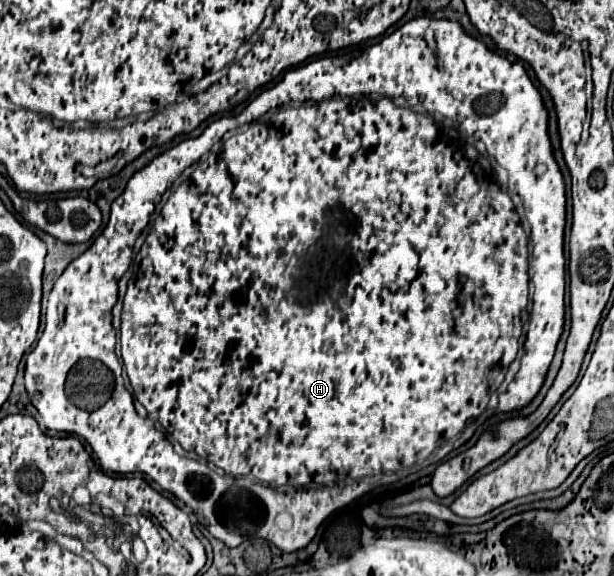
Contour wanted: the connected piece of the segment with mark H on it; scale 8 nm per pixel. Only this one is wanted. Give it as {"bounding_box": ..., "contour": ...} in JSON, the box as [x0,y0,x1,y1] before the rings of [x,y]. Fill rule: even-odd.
{"bounding_box":[24,18,566,552],"contour":[[[414,18],[414,20],[410,20],[410,22],[406,22],[406,24],[404,24],[404,26],[400,26],[400,28],[398,28],[398,30],[394,30],[394,32],[392,32],[392,34],[390,34],[390,36],[386,36],[386,38],[384,38],[384,40],[382,40],[382,42],[378,42],[378,44],[374,44],[374,46],[368,46],[368,48],[364,48],[364,50],[362,50],[362,54],[358,54],[358,56],[352,56],[352,54],[340,54],[340,56],[326,56],[326,58],[320,58],[320,60],[314,60],[314,62],[310,62],[310,64],[306,64],[306,66],[302,66],[302,68],[298,68],[298,70],[290,70],[290,72],[288,72],[288,74],[286,74],[286,76],[284,76],[284,78],[282,78],[282,80],[280,80],[280,82],[278,82],[278,83],[277,83],[277,84],[276,84],[276,85],[275,85],[275,86],[274,86],[274,87],[272,87],[272,88],[271,88],[271,89],[269,89],[269,90],[265,90],[265,91],[264,91],[264,92],[262,92],[262,93],[261,93],[261,94],[260,94],[260,95],[259,95],[259,96],[258,96],[258,97],[256,97],[256,98],[255,98],[255,99],[254,99],[254,100],[252,100],[252,101],[251,101],[251,102],[250,102],[250,103],[249,103],[249,104],[248,104],[248,106],[247,106],[247,107],[246,107],[246,108],[245,108],[245,109],[244,109],[244,110],[243,110],[243,111],[242,111],[242,113],[240,113],[240,114],[237,114],[237,115],[232,115],[232,116],[225,116],[225,117],[223,117],[223,118],[221,118],[221,119],[219,119],[219,120],[218,120],[218,122],[214,122],[214,124],[212,124],[212,126],[210,126],[210,130],[208,130],[208,132],[204,132],[204,134],[202,134],[202,136],[198,136],[198,138],[190,138],[190,140],[184,140],[184,142],[180,142],[180,144],[176,144],[176,146],[174,146],[174,148],[170,148],[170,150],[166,150],[166,152],[164,152],[164,154],[160,154],[160,156],[158,156],[158,158],[154,158],[154,160],[152,160],[152,162],[150,162],[150,164],[148,164],[148,166],[144,166],[144,168],[142,168],[142,170],[138,170],[138,172],[136,172],[136,174],[134,174],[134,176],[132,176],[132,178],[130,178],[130,182],[128,182],[128,186],[126,186],[126,190],[124,190],[124,192],[122,192],[122,194],[120,194],[120,196],[118,196],[118,198],[116,198],[116,200],[114,200],[114,202],[112,202],[112,214],[110,214],[110,222],[108,222],[108,224],[106,224],[106,228],[104,228],[104,232],[102,232],[102,234],[100,234],[100,236],[98,236],[98,238],[96,238],[96,240],[94,240],[94,244],[92,244],[92,246],[90,246],[90,248],[88,248],[88,250],[86,250],[86,252],[84,252],[84,254],[82,254],[82,256],[78,256],[78,258],[76,258],[76,260],[72,260],[72,262],[70,262],[70,266],[68,266],[68,268],[66,268],[66,270],[64,270],[64,274],[62,274],[62,276],[60,276],[60,278],[58,278],[58,280],[56,280],[56,282],[55,282],[55,283],[54,283],[54,288],[52,288],[52,290],[51,290],[51,292],[50,292],[50,294],[49,294],[49,298],[48,298],[48,308],[47,308],[47,311],[46,311],[46,328],[44,328],[44,332],[42,332],[42,336],[40,336],[40,338],[38,338],[38,344],[36,344],[36,348],[34,348],[34,352],[30,352],[30,354],[28,354],[28,358],[26,358],[26,372],[24,372],[24,378],[26,378],[26,390],[28,390],[28,396],[30,396],[30,400],[32,400],[32,404],[34,404],[34,406],[36,406],[36,408],[38,408],[38,412],[40,412],[40,416],[42,416],[42,422],[44,422],[44,426],[46,426],[46,428],[47,428],[47,429],[48,429],[48,430],[50,430],[50,431],[52,431],[52,432],[70,432],[70,434],[78,434],[78,436],[82,436],[82,438],[84,438],[84,440],[88,440],[88,444],[90,444],[90,446],[92,446],[92,450],[94,450],[94,452],[96,452],[96,456],[98,456],[98,460],[100,460],[100,464],[102,464],[102,468],[104,468],[104,470],[110,470],[110,472],[114,472],[114,473],[118,473],[118,474],[129,474],[129,475],[130,475],[130,474],[134,474],[134,473],[140,473],[140,472],[141,472],[141,473],[143,473],[143,474],[145,474],[145,475],[147,475],[147,476],[149,476],[149,478],[150,478],[150,479],[152,479],[152,481],[153,481],[153,482],[155,482],[155,483],[156,483],[156,484],[157,484],[157,485],[158,485],[158,487],[160,487],[160,488],[162,488],[162,490],[166,490],[166,492],[170,492],[170,493],[171,493],[171,494],[174,494],[174,496],[176,496],[176,498],[180,498],[180,500],[182,500],[182,502],[184,502],[184,504],[186,504],[186,506],[188,506],[188,508],[192,508],[192,512],[194,512],[194,514],[198,514],[198,516],[200,516],[200,518],[202,518],[202,520],[204,520],[204,526],[206,526],[206,528],[208,528],[208,530],[210,530],[210,534],[212,534],[212,536],[214,536],[214,538],[218,538],[218,540],[222,540],[222,542],[224,542],[224,544],[226,544],[226,546],[228,546],[228,548],[236,548],[236,546],[238,546],[238,544],[240,544],[240,542],[244,542],[244,540],[248,540],[248,538],[264,538],[264,540],[268,540],[268,542],[272,542],[272,544],[276,544],[276,546],[278,546],[278,548],[280,548],[280,550],[282,550],[282,552],[294,552],[294,550],[300,550],[300,548],[304,548],[304,546],[306,546],[306,544],[308,544],[308,542],[310,542],[310,540],[312,540],[312,538],[314,538],[314,534],[316,534],[316,530],[318,530],[318,526],[320,526],[320,524],[322,524],[322,522],[324,522],[324,520],[326,520],[326,518],[328,518],[328,516],[330,516],[330,514],[332,514],[332,512],[334,512],[334,510],[340,510],[340,508],[344,508],[344,506],[348,506],[348,504],[350,504],[350,502],[354,502],[354,500],[358,500],[358,498],[360,498],[360,496],[362,496],[362,494],[366,494],[366,492],[370,492],[370,490],[372,490],[372,484],[366,484],[366,482],[358,482],[358,484],[356,484],[356,486],[354,486],[354,488],[350,488],[350,486],[346,486],[346,488],[342,488],[342,490],[340,490],[340,486],[331,486],[331,485],[333,485],[333,484],[334,484],[334,483],[332,483],[332,482],[341,482],[341,481],[343,481],[343,475],[347,475],[347,476],[350,476],[350,477],[352,477],[352,478],[362,478],[362,476],[374,476],[374,474],[382,474],[382,472],[396,472],[396,470],[402,470],[402,468],[406,468],[406,466],[412,466],[412,464],[414,464],[414,462],[418,462],[418,460],[422,460],[422,458],[426,458],[426,456],[428,456],[428,454],[430,454],[430,452],[432,452],[432,450],[434,450],[434,448],[438,448],[438,446],[440,446],[440,444],[442,444],[442,442],[446,442],[446,440],[450,440],[450,438],[454,438],[454,436],[456,436],[456,434],[458,434],[458,432],[460,432],[460,430],[464,430],[464,426],[466,426],[466,424],[468,424],[468,420],[472,420],[472,418],[476,418],[476,416],[480,416],[480,414],[482,414],[482,410],[484,410],[484,408],[486,408],[486,404],[488,404],[488,398],[490,398],[490,394],[492,394],[492,390],[496,390],[496,388],[498,388],[498,384],[500,384],[500,382],[502,382],[502,380],[504,380],[504,374],[506,374],[506,368],[508,368],[508,364],[510,364],[510,362],[512,362],[512,360],[514,360],[514,358],[516,358],[516,352],[518,352],[518,338],[520,338],[520,334],[522,334],[522,326],[524,326],[524,322],[526,322],[526,320],[528,320],[528,310],[526,310],[526,306],[528,306],[528,280],[530,280],[530,278],[528,278],[528,238],[526,238],[526,234],[524,234],[524,230],[522,230],[522,228],[520,228],[520,222],[518,222],[518,214],[516,214],[516,212],[514,212],[514,204],[512,204],[512,200],[510,200],[510,196],[508,196],[508,192],[506,192],[506,188],[504,188],[504,186],[502,186],[502,184],[500,184],[500,180],[498,180],[498,176],[496,176],[496,168],[494,168],[494,163],[497,163],[497,164],[499,164],[499,165],[500,165],[500,166],[504,166],[504,168],[506,168],[506,172],[508,172],[508,178],[510,178],[510,180],[508,180],[508,186],[510,186],[510,192],[514,192],[514,194],[518,194],[518,196],[520,196],[520,198],[522,198],[522,202],[524,202],[524,212],[525,212],[525,215],[526,215],[526,218],[528,218],[528,222],[530,222],[530,244],[532,244],[532,252],[530,252],[530,266],[532,266],[532,268],[534,268],[534,274],[532,274],[532,282],[534,282],[534,298],[532,298],[532,302],[534,302],[534,304],[532,304],[532,314],[530,314],[530,328],[528,328],[528,334],[526,334],[526,352],[524,352],[524,356],[522,356],[522,364],[520,364],[520,370],[518,370],[518,372],[516,372],[516,376],[514,376],[514,380],[512,380],[512,382],[510,382],[510,384],[508,384],[508,388],[506,388],[506,392],[502,392],[502,394],[498,394],[498,406],[500,406],[500,410],[516,410],[516,408],[522,408],[522,406],[524,406],[524,404],[528,404],[528,402],[530,402],[530,400],[532,400],[532,398],[534,398],[534,396],[536,396],[536,394],[538,394],[538,390],[540,390],[540,386],[542,386],[542,382],[544,382],[544,376],[546,376],[546,370],[548,370],[548,366],[550,366],[550,362],[552,362],[552,356],[554,356],[554,348],[556,348],[556,344],[558,344],[558,338],[560,338],[560,334],[562,334],[562,330],[564,330],[564,224],[566,224],[566,196],[564,196],[564,178],[562,178],[562,174],[560,174],[560,168],[558,168],[558,164],[556,164],[556,160],[554,160],[554,154],[552,154],[552,146],[550,146],[550,138],[548,138],[548,112],[546,112],[546,108],[544,108],[544,104],[542,104],[542,98],[540,98],[540,92],[538,92],[538,90],[536,90],[536,86],[534,86],[534,84],[532,84],[532,80],[530,80],[530,78],[528,78],[528,74],[526,74],[526,70],[524,70],[524,66],[522,66],[522,62],[518,62],[518,60],[512,60],[512,58],[510,58],[510,56],[504,56],[504,54],[500,54],[500,52],[496,52],[496,50],[492,50],[492,48],[490,48],[490,46],[488,46],[488,44],[486,44],[486,42],[482,42],[482,40],[476,40],[476,38],[472,38],[472,36],[468,36],[468,34],[466,34],[466,32],[464,32],[464,30],[462,30],[462,26],[460,26],[460,24],[458,24],[458,22],[454,22],[454,20],[434,20],[434,18]],[[244,124],[248,124],[248,130],[246,130],[246,132],[242,132],[242,134],[234,134],[234,136],[232,136],[232,138],[228,138],[228,140],[224,140],[224,136],[226,136],[226,132],[232,132],[232,130],[236,130],[236,128],[238,128],[238,126],[244,126]],[[474,142],[484,142],[484,144],[486,144],[486,150],[488,150],[488,154],[490,154],[490,156],[494,156],[494,158],[490,158],[490,156],[488,156],[488,154],[484,154],[484,152],[478,152],[478,150],[476,150],[476,146],[474,146]],[[194,162],[196,162],[196,164],[198,164],[198,168],[196,168],[196,170],[194,170],[194,174],[192,174],[192,178],[190,178],[190,180],[188,180],[188,182],[184,182],[184,184],[182,184],[182,186],[180,186],[180,188],[178,188],[178,190],[176,190],[176,192],[172,192],[172,196],[170,196],[170,200],[168,200],[168,202],[166,202],[166,204],[164,204],[164,208],[162,208],[162,212],[160,212],[160,216],[158,216],[158,218],[156,218],[156,222],[154,222],[154,219],[152,219],[152,220],[151,220],[151,221],[150,221],[150,216],[152,216],[152,210],[156,210],[156,204],[158,204],[158,202],[160,202],[160,198],[162,198],[162,194],[164,194],[164,192],[166,192],[166,190],[168,190],[168,188],[170,188],[170,186],[172,186],[172,184],[174,184],[174,182],[176,182],[176,180],[178,180],[178,176],[180,176],[180,174],[182,174],[182,172],[184,172],[184,170],[186,170],[186,168],[188,168],[188,166],[190,166],[190,164],[194,164]],[[134,242],[135,242],[135,244],[143,244],[143,243],[144,243],[144,246],[142,246],[142,248],[140,248],[140,252],[138,252],[138,254],[136,254],[136,258],[134,258],[134,264],[132,264],[132,276],[130,276],[130,282],[128,282],[128,284],[127,284],[127,282],[126,282],[126,281],[127,281],[127,279],[128,279],[128,277],[125,277],[125,278],[124,278],[124,279],[123,279],[123,281],[125,281],[125,282],[124,282],[124,284],[121,284],[121,283],[120,283],[120,282],[118,282],[118,280],[120,280],[120,278],[122,278],[122,276],[124,276],[124,274],[126,274],[126,270],[128,270],[128,266],[130,266],[130,262],[132,262],[132,248],[134,248]],[[120,344],[122,344],[122,360],[124,360],[124,366],[126,366],[126,372],[128,372],[128,378],[130,378],[130,384],[132,384],[132,388],[134,388],[134,394],[136,394],[136,400],[140,400],[140,402],[142,402],[142,404],[144,404],[144,408],[146,408],[146,410],[148,410],[148,416],[150,416],[150,418],[152,418],[152,420],[156,420],[156,422],[160,422],[160,424],[162,424],[162,426],[164,426],[164,429],[163,429],[163,428],[161,428],[161,430],[162,430],[162,431],[164,431],[164,430],[166,430],[166,432],[168,432],[168,434],[170,434],[170,436],[172,436],[172,438],[174,438],[174,440],[176,440],[176,442],[180,442],[180,446],[182,446],[182,448],[184,448],[184,450],[190,450],[190,452],[196,452],[196,454],[198,454],[198,456],[200,456],[200,458],[204,458],[204,460],[206,460],[206,462],[224,462],[224,466],[232,466],[232,470],[236,470],[236,466],[248,466],[248,470],[252,470],[252,474],[260,474],[260,478],[268,478],[268,484],[274,484],[274,486],[282,486],[282,487],[280,487],[280,488],[279,488],[279,490],[276,490],[276,488],[272,488],[272,486],[268,486],[268,484],[262,484],[262,482],[254,482],[254,480],[252,480],[252,482],[250,482],[250,480],[246,480],[246,478],[244,478],[244,480],[240,480],[240,478],[238,478],[238,476],[230,476],[230,474],[224,474],[224,476],[220,476],[220,474],[218,474],[218,472],[214,472],[214,471],[213,471],[213,470],[211,470],[211,469],[210,469],[210,468],[209,468],[209,467],[208,467],[208,465],[207,465],[207,463],[205,463],[205,462],[204,462],[204,461],[201,461],[201,462],[200,462],[200,460],[190,460],[190,458],[182,458],[182,456],[178,456],[178,454],[174,454],[174,448],[172,448],[172,444],[170,444],[170,442],[168,442],[168,440],[166,440],[166,436],[164,436],[164,434],[162,434],[162,432],[160,432],[160,430],[156,430],[156,428],[154,428],[154,422],[152,422],[152,420],[146,420],[146,418],[142,418],[142,416],[138,416],[138,413],[141,413],[141,414],[144,414],[144,413],[146,413],[146,412],[145,412],[145,411],[144,411],[144,408],[143,408],[143,407],[142,407],[142,406],[141,406],[141,407],[139,407],[139,411],[138,411],[138,409],[137,409],[137,412],[136,412],[136,405],[135,405],[135,404],[134,404],[134,396],[132,396],[132,392],[130,392],[130,390],[126,390],[126,388],[124,388],[124,378],[122,378],[122,364],[120,364],[120,362],[118,362],[118,358],[119,358],[119,359],[121,359],[121,346],[120,346]],[[206,474],[207,474],[207,476],[208,476],[208,479],[209,479],[209,482],[212,482],[212,486],[211,486],[211,487],[210,487],[210,486],[209,486],[209,487],[208,487],[208,482],[204,482],[204,475],[206,475]],[[284,484],[292,484],[292,486],[310,486],[310,484],[318,484],[318,486],[312,486],[312,488],[293,488],[293,487],[292,487],[292,486],[284,486]],[[244,486],[246,486],[246,488],[248,488],[248,490],[250,490],[250,492],[252,492],[252,494],[230,494],[230,492],[232,492],[232,490],[234,490],[234,488],[244,488]]]}

